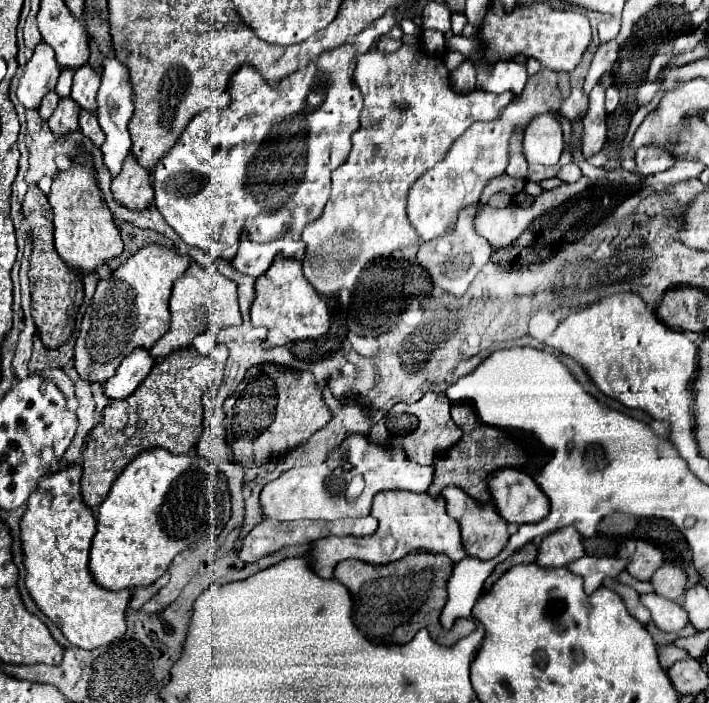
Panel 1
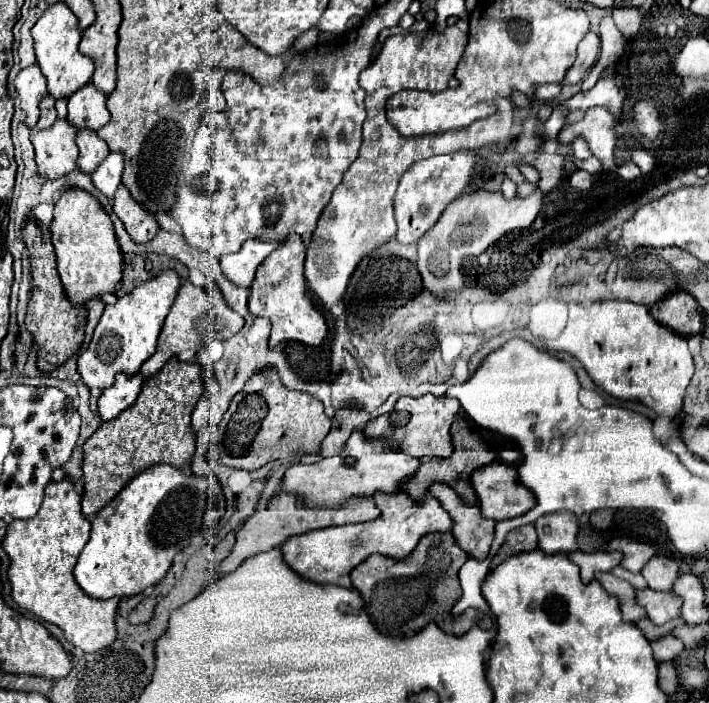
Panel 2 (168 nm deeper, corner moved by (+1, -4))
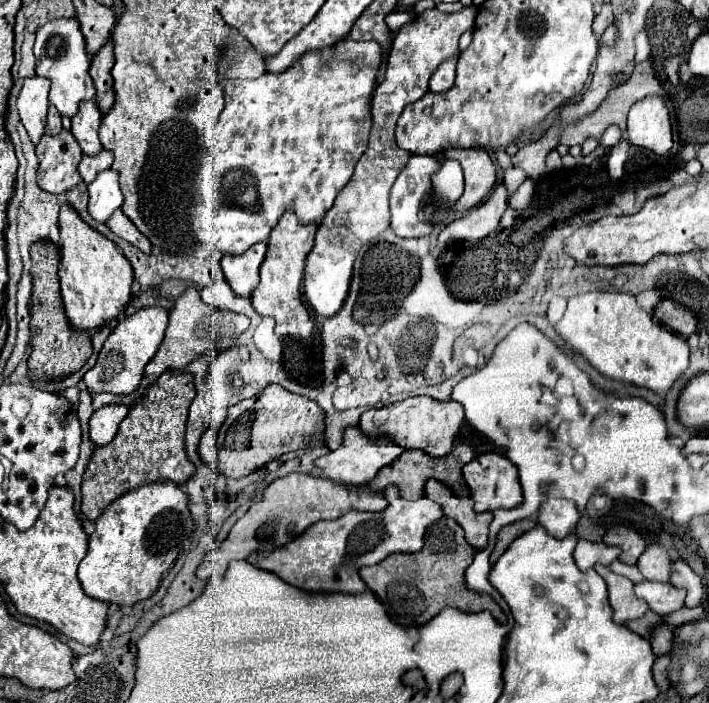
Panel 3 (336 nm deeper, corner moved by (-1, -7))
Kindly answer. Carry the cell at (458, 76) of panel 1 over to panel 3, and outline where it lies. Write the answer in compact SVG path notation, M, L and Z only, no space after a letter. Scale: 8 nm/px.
M447 61L437 67L429 81L431 91L445 91L455 83L455 61Z

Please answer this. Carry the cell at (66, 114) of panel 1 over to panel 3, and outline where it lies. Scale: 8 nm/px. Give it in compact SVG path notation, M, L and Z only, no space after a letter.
M61 131L57 135L43 135L35 147L39 157L37 185L47 193L63 193L75 187L81 177L77 165L81 161L81 149L71 135L71 131Z

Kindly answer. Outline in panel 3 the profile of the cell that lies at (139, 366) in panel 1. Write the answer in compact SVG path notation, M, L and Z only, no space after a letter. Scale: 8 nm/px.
M113 403L113 405L107 405L107 407L101 407L93 413L91 421L89 421L89 435L91 435L91 441L101 447L105 443L109 443L115 433L117 433L117 427L119 423L123 421L123 417L127 415L129 407L123 405L123 403Z

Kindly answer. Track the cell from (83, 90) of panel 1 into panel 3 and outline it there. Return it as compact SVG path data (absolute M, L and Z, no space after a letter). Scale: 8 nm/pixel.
M91 99L91 101L81 103L77 115L71 119L71 133L77 139L77 143L85 155L95 155L97 151L103 149L99 143L99 137L97 137L101 117L103 117L101 109Z

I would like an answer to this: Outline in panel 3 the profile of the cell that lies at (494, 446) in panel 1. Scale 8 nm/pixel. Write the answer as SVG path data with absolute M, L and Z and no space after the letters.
M461 441L455 443L455 449L453 449L451 455L445 455L445 457L439 457L439 459L427 455L425 451L417 451L417 449L415 449L415 451L405 451L395 463L383 467L383 469L375 475L375 479L369 481L369 487L371 487L373 491L383 491L383 489L391 483L391 485L397 485L399 495L401 495L403 499L419 499L419 497L423 497L423 487L425 487L427 479L437 479L437 481L445 483L455 495L467 497L467 487L465 487L465 479L463 479L463 475L461 475L461 469L463 469L465 463L469 463L473 457L477 457L477 455L475 455L475 449L473 449L471 445L467 445L467 443L461 443Z

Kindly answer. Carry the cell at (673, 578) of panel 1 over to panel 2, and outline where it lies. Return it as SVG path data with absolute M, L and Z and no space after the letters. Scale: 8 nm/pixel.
M653 556L641 570L641 574L645 576L649 588L655 590L663 590L663 592L671 592L675 578L679 576L677 564L675 560L667 558L667 556Z

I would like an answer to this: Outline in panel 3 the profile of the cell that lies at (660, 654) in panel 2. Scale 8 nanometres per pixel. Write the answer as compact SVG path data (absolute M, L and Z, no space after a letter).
M661 623L653 629L653 639L651 639L651 649L655 655L669 655L673 647L673 631L669 629L667 623Z

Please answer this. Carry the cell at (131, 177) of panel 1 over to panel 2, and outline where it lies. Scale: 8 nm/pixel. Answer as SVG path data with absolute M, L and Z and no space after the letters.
M123 184L117 188L113 200L113 212L119 216L135 244L145 244L155 238L159 230L157 220L153 216L147 216L147 212L143 212L143 208L139 208L139 204L127 196L127 188L123 188Z

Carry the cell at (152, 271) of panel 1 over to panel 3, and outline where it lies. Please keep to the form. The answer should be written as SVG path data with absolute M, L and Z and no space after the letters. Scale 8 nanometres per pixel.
M143 307L137 313L119 319L117 327L107 337L95 367L87 371L83 377L89 393L117 393L117 395L133 393L143 379L145 365L153 359L153 355L163 343L167 317L169 311L163 307Z

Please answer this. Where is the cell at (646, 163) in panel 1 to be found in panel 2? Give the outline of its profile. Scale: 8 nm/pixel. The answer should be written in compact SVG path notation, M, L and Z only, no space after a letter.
M603 106L589 108L585 118L575 124L565 124L559 132L559 142L563 146L569 146L575 138L585 138L591 152L603 162L603 170L623 176L623 180L635 180L641 170L633 162L625 162L616 165L613 152L615 150L615 120L611 112Z

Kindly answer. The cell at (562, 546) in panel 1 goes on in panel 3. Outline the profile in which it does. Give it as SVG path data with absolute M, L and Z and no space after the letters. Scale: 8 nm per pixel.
M547 499L537 513L539 525L555 539L565 539L575 531L579 521L579 511L573 501L567 499Z

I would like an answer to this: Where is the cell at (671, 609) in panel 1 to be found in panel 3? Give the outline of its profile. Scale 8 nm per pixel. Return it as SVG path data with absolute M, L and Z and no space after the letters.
M643 581L635 585L635 595L643 597L649 603L649 609L661 617L683 607L685 591L673 587L671 583L657 583L657 581Z

